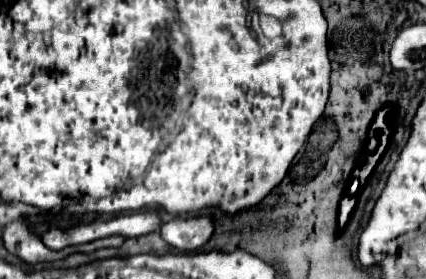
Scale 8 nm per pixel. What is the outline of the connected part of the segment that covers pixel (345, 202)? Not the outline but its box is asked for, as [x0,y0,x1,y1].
[339,198,357,224]

